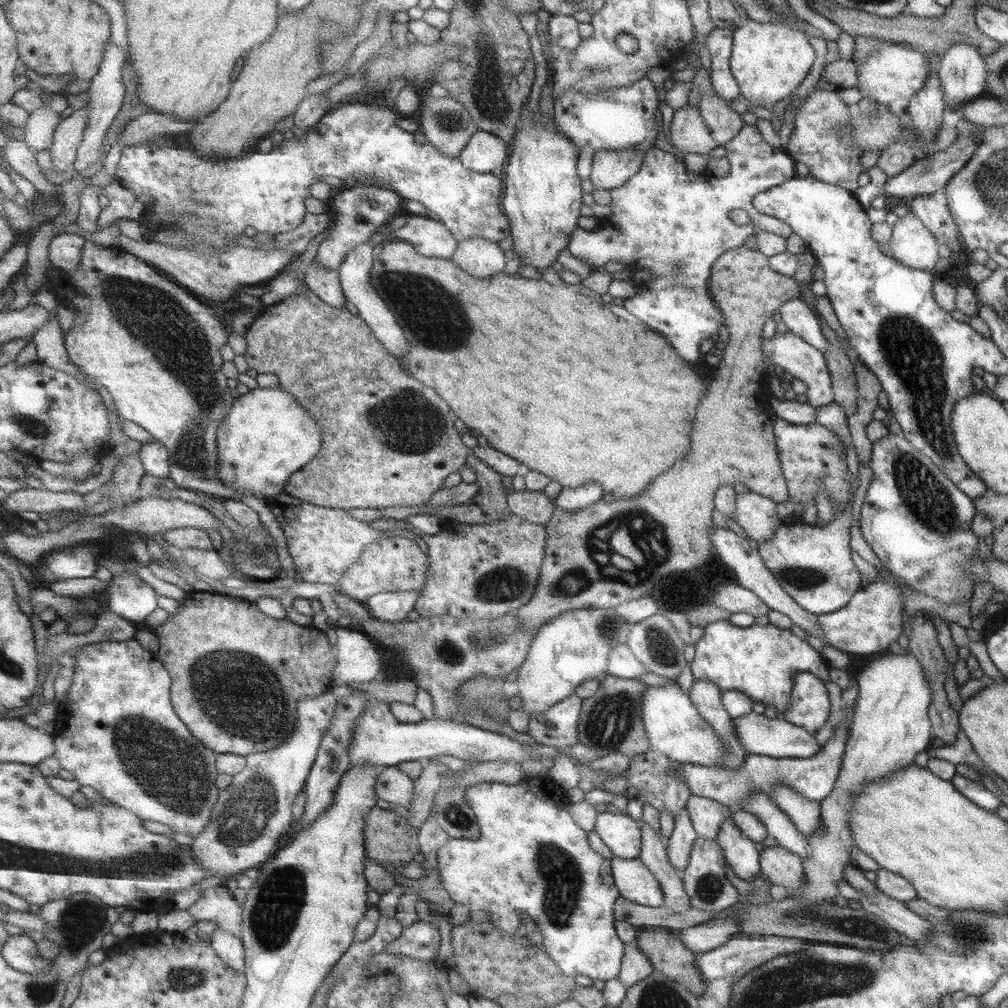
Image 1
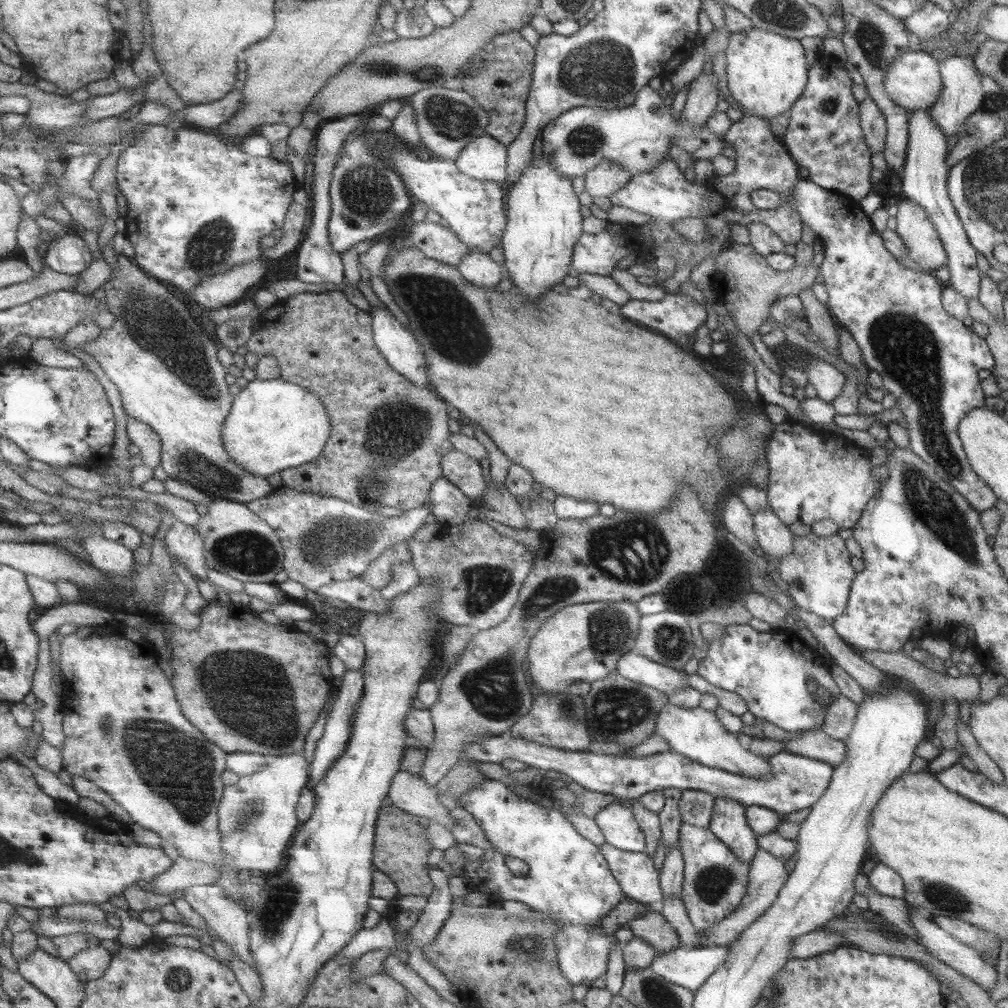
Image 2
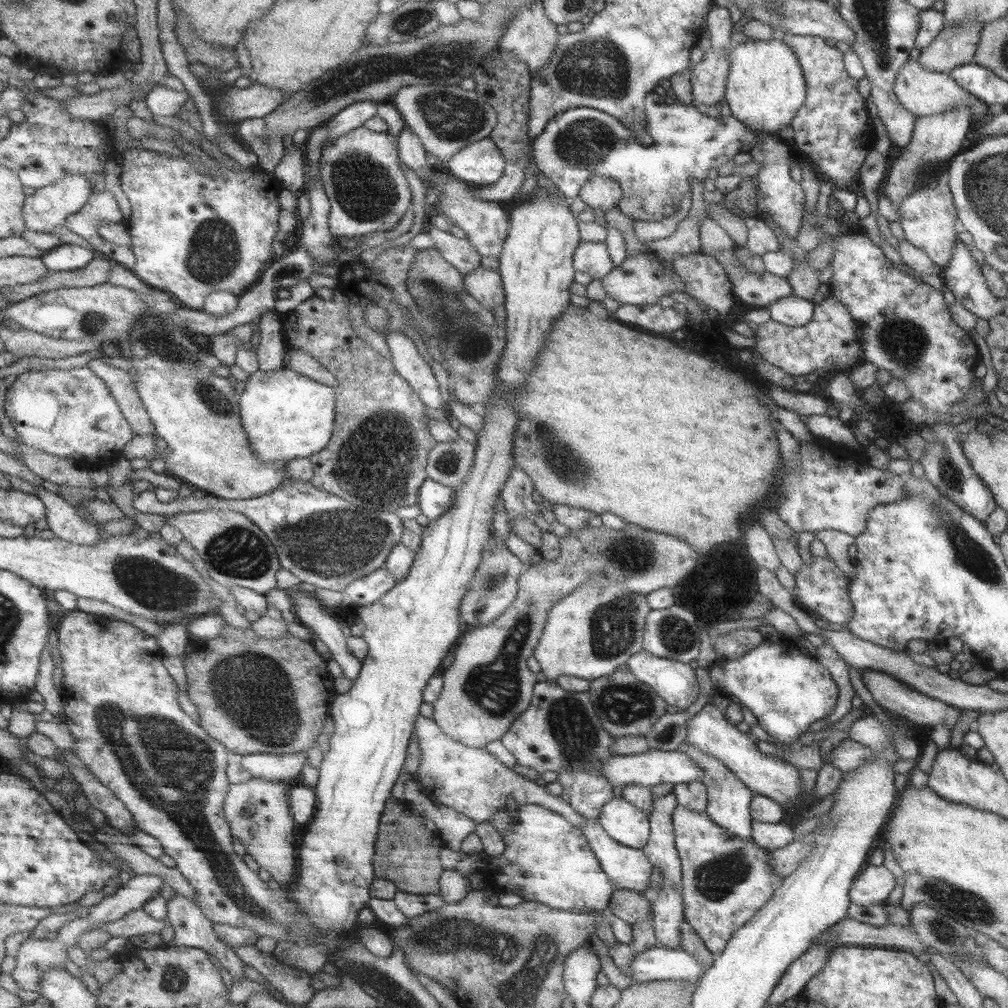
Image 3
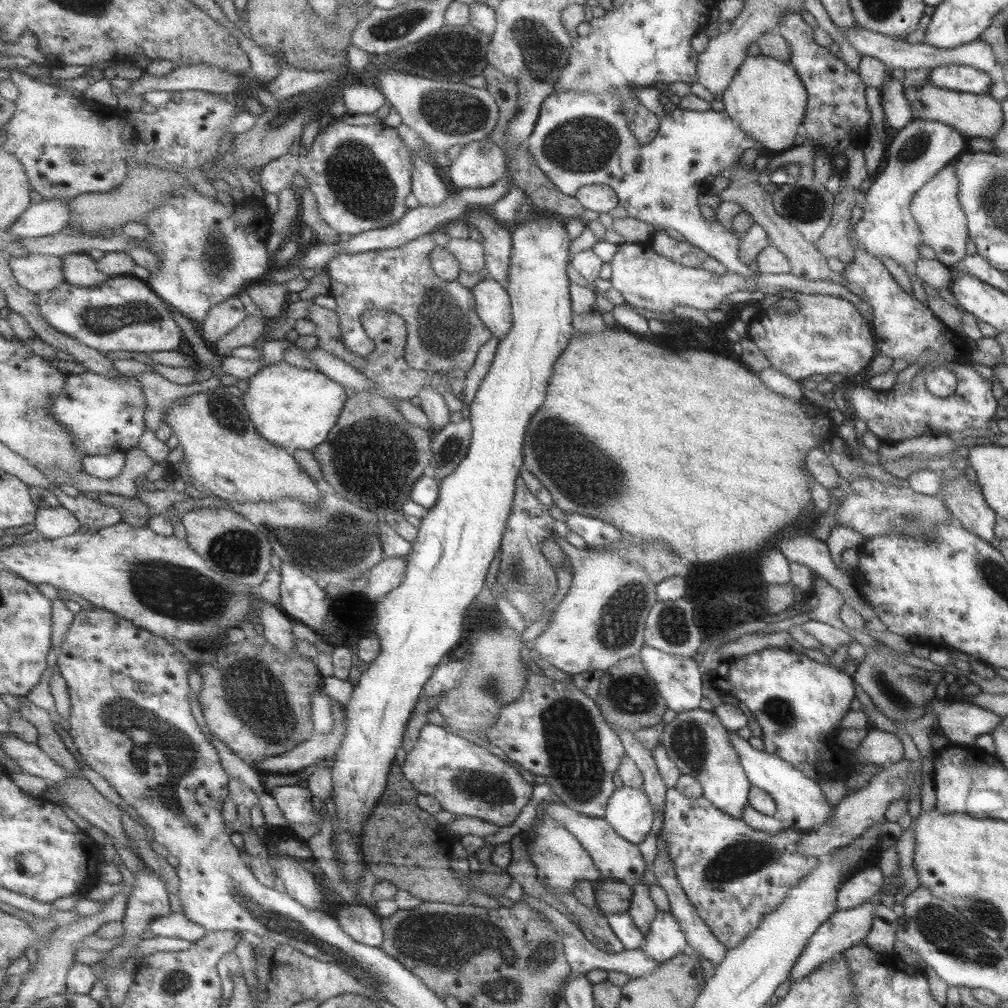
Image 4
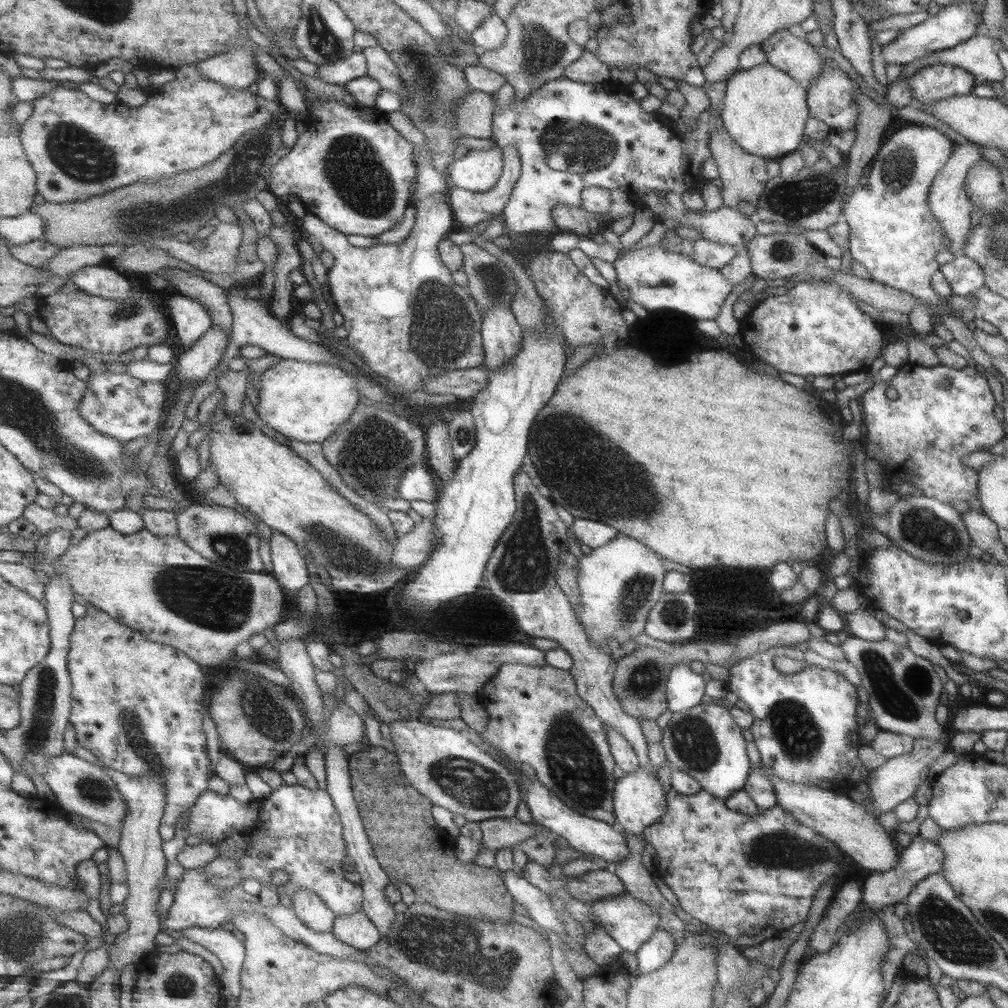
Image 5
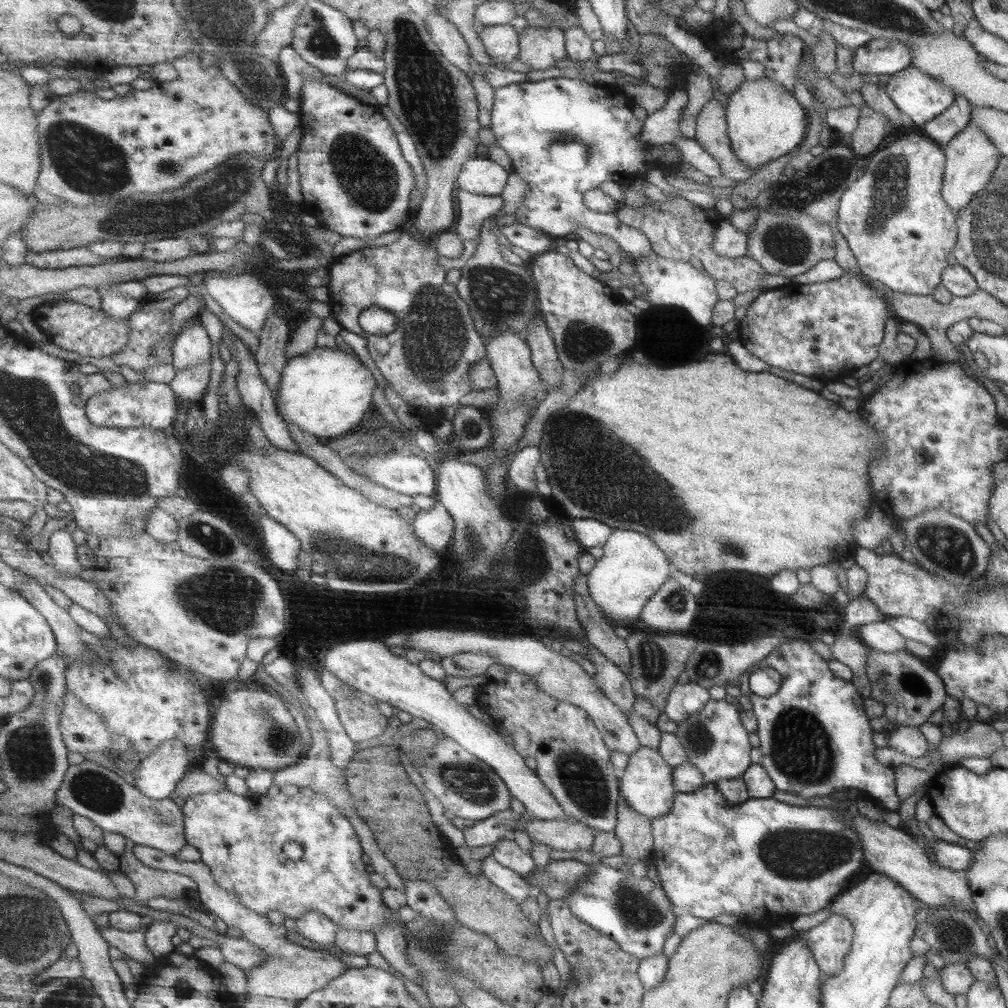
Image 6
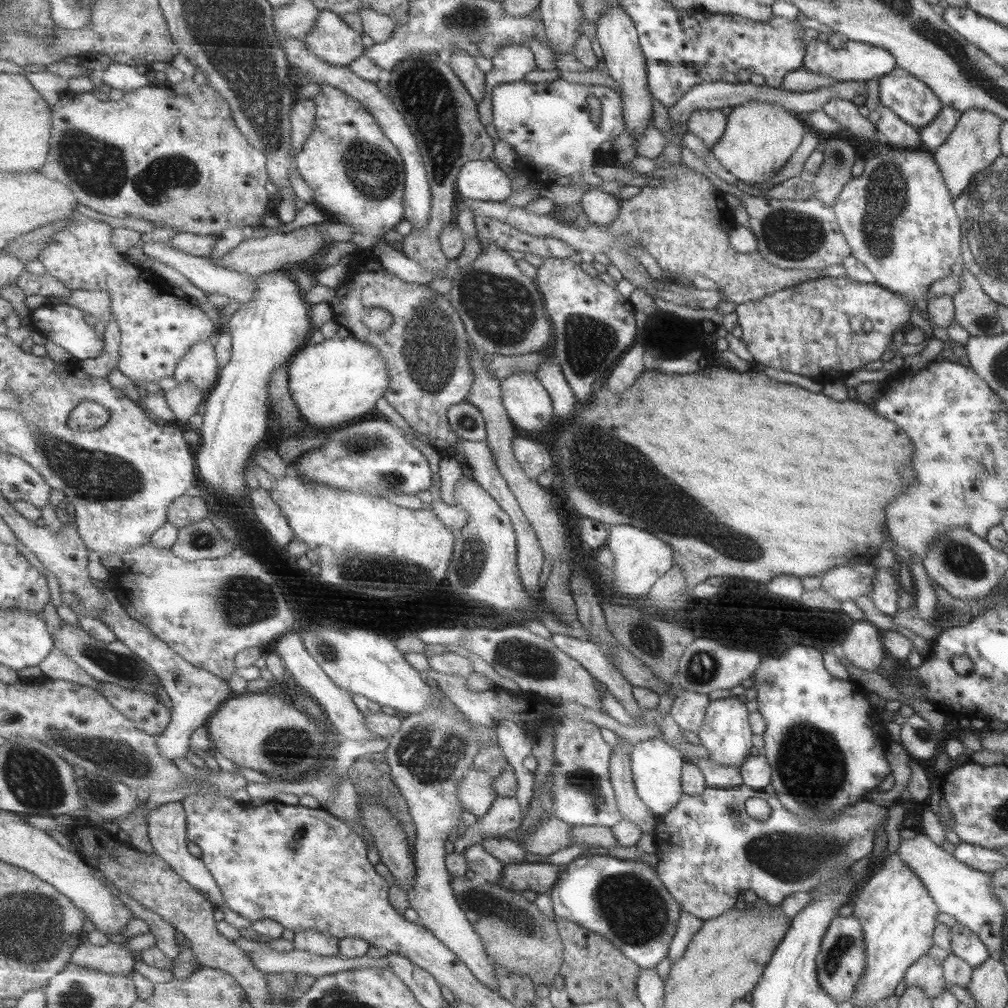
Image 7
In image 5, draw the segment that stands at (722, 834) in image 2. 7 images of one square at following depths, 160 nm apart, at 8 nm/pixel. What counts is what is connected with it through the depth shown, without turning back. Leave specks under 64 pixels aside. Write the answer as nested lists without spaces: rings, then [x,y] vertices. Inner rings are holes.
[[[699,703],[691,708],[673,712],[660,740],[666,760],[671,762],[672,769],[687,772],[697,780],[701,790],[723,800],[743,788],[752,769],[745,751],[742,729],[729,715],[729,711],[722,705],[714,703]]]

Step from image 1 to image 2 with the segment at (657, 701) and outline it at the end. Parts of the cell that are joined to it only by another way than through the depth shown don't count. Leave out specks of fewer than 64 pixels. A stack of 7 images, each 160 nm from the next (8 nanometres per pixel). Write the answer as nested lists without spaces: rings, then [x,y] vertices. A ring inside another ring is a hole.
[[[667,703],[655,719],[655,733],[659,733],[670,746],[671,751],[687,756],[691,760],[707,765],[709,768],[718,768],[737,776],[749,778],[766,778],[771,769],[766,756],[749,752],[746,742],[737,739],[734,734],[727,732],[718,722],[715,713],[710,710],[677,707]]]

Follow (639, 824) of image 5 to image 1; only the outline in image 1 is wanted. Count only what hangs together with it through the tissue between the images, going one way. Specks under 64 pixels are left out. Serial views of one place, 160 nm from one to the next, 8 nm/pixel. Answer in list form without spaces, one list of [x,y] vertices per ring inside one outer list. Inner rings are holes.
[[[608,809],[599,812],[594,820],[594,831],[613,855],[622,859],[639,856],[640,828],[625,812]]]

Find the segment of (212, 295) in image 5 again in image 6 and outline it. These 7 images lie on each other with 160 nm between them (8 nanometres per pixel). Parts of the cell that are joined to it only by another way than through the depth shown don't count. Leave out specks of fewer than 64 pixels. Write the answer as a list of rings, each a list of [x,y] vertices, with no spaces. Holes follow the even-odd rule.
[[[223,323],[223,330],[225,330],[223,340],[229,346],[233,362],[238,364],[240,368],[240,374],[238,377],[238,390],[240,391],[240,396],[244,400],[244,404],[250,408],[255,419],[259,422],[259,428],[264,432],[272,446],[285,451],[301,453],[299,443],[291,437],[291,430],[287,428],[286,420],[281,416],[278,410],[277,401],[275,400],[273,391],[269,388],[267,382],[265,382],[258,361],[255,356],[252,355],[253,351],[249,349],[247,344],[245,344],[237,334],[234,334],[234,327],[229,327],[227,323]]]

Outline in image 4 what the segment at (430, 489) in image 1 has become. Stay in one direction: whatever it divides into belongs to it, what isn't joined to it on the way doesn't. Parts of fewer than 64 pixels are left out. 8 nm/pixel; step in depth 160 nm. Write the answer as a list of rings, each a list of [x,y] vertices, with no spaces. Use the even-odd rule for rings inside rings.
[[[314,304],[309,311],[308,319],[316,324],[314,335],[319,341],[317,346],[323,347],[329,352],[335,353],[354,367],[357,367],[363,374],[366,374],[375,384],[378,384],[372,392],[351,392],[350,399],[346,402],[342,415],[339,417],[335,428],[332,428],[328,440],[315,448],[313,451],[316,462],[324,475],[324,480],[331,484],[342,496],[349,496],[346,500],[363,506],[363,509],[373,513],[384,512],[392,509],[402,511],[401,506],[411,500],[411,494],[415,482],[425,475],[427,468],[434,459],[432,440],[433,432],[427,431],[416,424],[411,424],[404,414],[396,406],[400,400],[414,399],[420,396],[426,386],[432,386],[441,394],[445,395],[454,387],[451,376],[442,375],[438,371],[424,371],[411,368],[406,361],[406,344],[408,341],[408,328],[402,316],[385,310],[384,308],[372,308],[362,317],[363,324],[371,338],[376,342],[377,347],[371,356],[359,356],[349,350],[344,343],[342,328],[340,327],[340,316],[336,310],[330,310],[323,306]]]

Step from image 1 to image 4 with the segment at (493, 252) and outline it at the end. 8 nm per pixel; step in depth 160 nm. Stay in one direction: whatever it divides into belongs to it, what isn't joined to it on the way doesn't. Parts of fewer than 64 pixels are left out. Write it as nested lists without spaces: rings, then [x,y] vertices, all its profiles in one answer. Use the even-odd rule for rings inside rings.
[[[486,277],[473,287],[478,302],[478,315],[490,329],[492,338],[501,340],[510,332],[512,327],[512,308],[510,298],[501,284]]]

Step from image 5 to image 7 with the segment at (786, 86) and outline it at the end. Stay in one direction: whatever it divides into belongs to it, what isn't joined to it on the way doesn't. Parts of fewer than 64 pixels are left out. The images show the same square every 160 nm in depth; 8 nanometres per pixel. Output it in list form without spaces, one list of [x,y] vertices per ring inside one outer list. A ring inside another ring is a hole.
[[[749,102],[731,108],[723,134],[709,149],[720,166],[737,180],[745,184],[759,184],[770,180],[783,168],[799,146],[805,129],[802,117],[793,111],[769,103]]]

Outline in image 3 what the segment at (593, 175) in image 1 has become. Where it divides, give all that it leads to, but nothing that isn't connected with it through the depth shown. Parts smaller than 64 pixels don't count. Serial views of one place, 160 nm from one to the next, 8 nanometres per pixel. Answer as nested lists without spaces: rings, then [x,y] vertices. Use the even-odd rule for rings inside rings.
[[[592,176],[578,190],[578,196],[587,208],[599,208],[602,211],[611,210],[618,204],[622,190],[616,180]]]

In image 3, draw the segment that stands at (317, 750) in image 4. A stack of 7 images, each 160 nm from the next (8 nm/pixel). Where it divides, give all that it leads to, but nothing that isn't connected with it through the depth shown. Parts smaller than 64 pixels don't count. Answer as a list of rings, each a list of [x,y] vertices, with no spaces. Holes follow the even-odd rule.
[[[307,751],[293,754],[249,754],[243,756],[241,764],[254,778],[267,781],[283,781],[298,778],[307,764]]]

